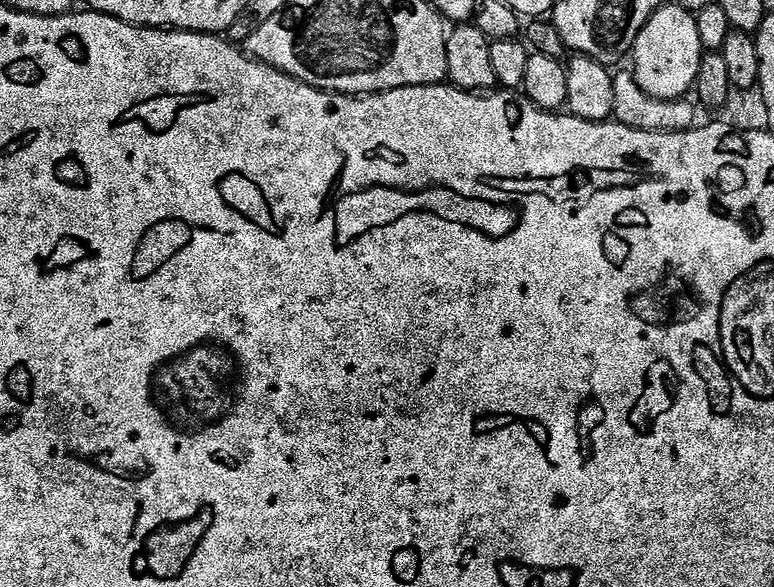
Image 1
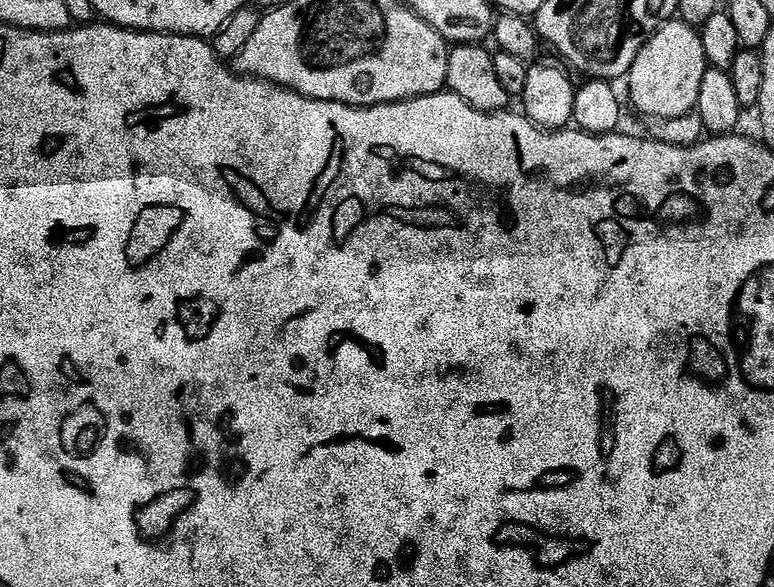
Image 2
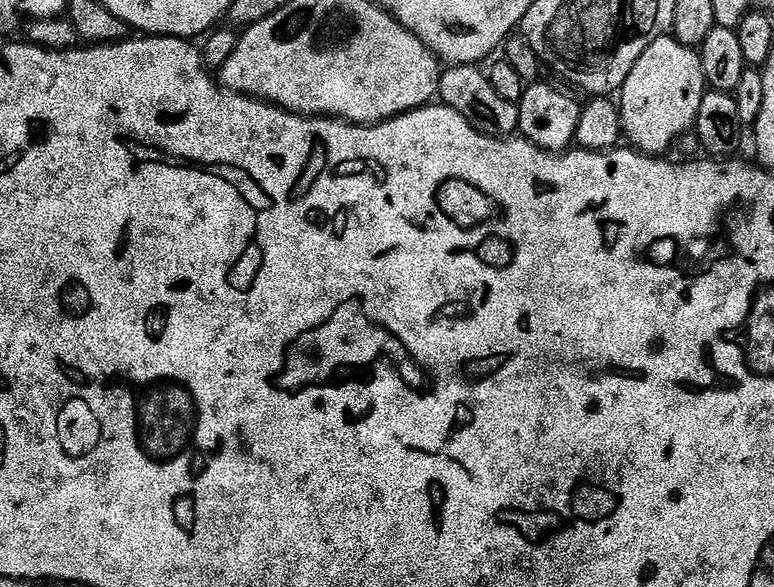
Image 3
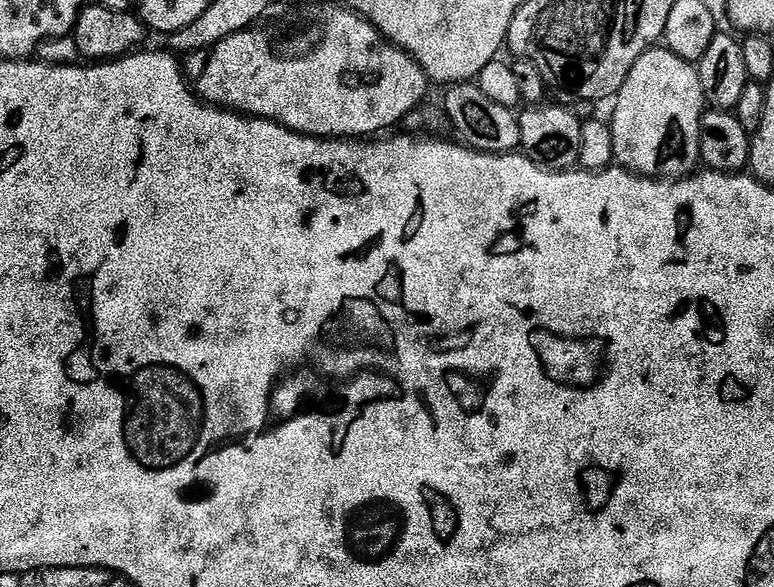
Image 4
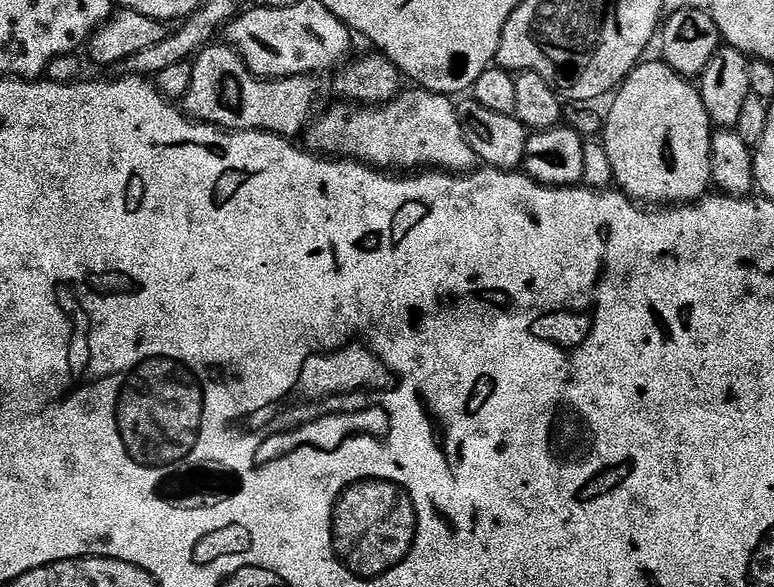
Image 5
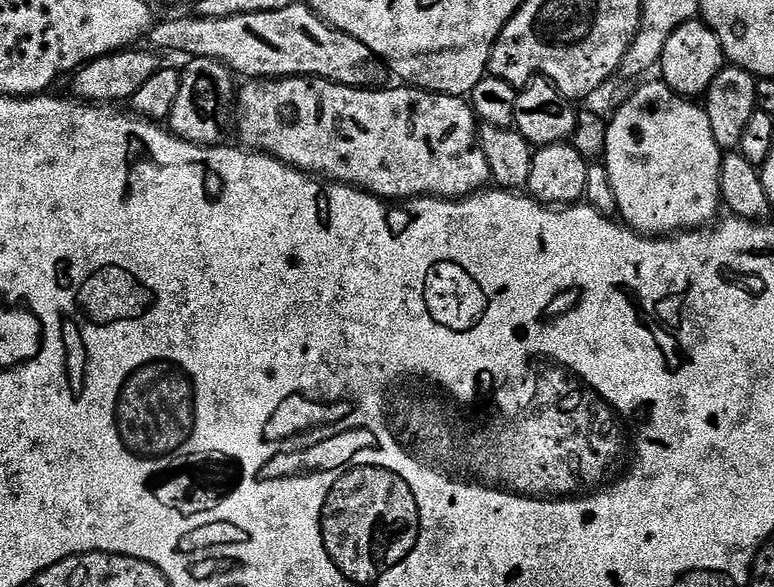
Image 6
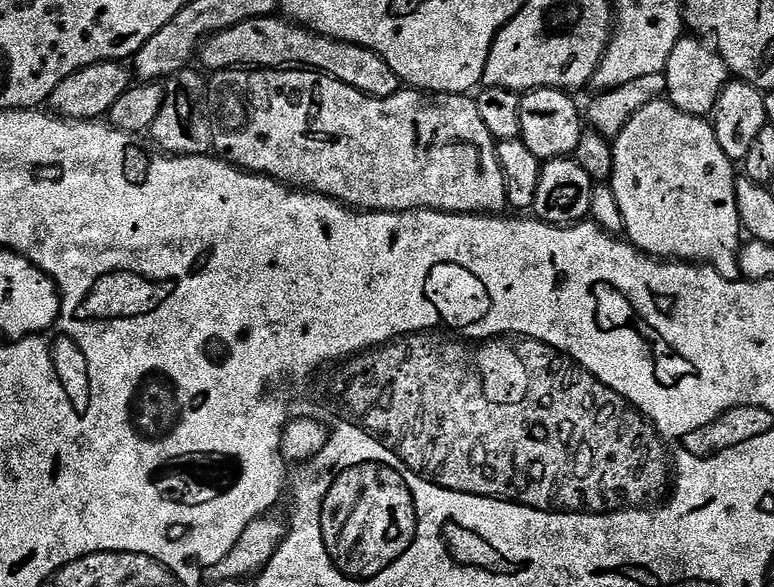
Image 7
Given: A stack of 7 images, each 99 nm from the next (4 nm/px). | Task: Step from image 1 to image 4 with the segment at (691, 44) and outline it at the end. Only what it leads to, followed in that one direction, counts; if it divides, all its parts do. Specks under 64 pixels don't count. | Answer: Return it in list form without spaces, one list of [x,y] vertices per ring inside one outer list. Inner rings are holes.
[[[667,46],[649,48],[626,74],[626,82],[622,82],[614,97],[615,104],[610,123],[614,129],[615,163],[619,167],[649,178],[683,178],[697,171],[701,163],[700,119],[706,111],[706,101],[700,70],[693,61],[678,58]]]

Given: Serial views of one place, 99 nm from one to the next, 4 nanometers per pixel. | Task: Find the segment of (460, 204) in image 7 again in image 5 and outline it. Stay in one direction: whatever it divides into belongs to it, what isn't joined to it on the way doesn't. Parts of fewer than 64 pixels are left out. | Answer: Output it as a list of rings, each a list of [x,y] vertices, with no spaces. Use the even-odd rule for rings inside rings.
[[[401,91],[396,99],[383,106],[339,102],[329,112],[321,111],[306,129],[307,147],[325,158],[354,160],[396,174],[432,169],[453,174],[473,171],[478,161],[474,150],[470,150],[470,142],[466,142],[462,134],[460,113],[453,97],[437,92],[411,91]]]

